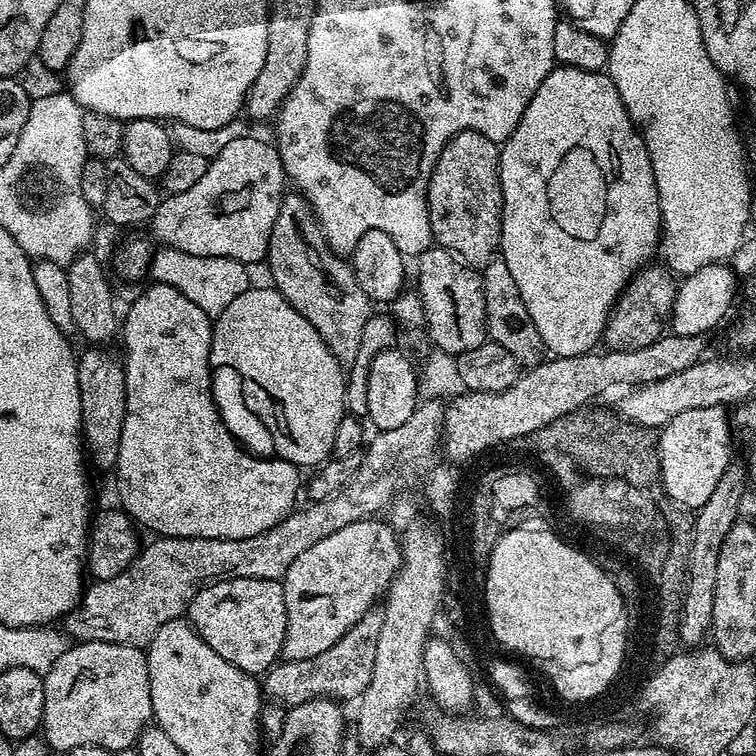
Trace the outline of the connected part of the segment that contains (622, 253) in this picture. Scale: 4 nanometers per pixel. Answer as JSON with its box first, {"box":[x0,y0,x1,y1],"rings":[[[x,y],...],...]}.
{"box":[498,66,662,357],"rings":[[[563,66],[553,67],[552,72],[546,78],[546,82],[542,82],[542,86],[538,86],[538,94],[534,94],[534,98],[530,98],[530,106],[526,106],[526,114],[522,114],[522,122],[518,122],[514,134],[510,134],[510,138],[503,141],[500,150],[500,185],[502,186],[504,205],[502,206],[502,230],[500,231],[500,246],[498,252],[506,262],[506,267],[510,269],[510,274],[514,277],[514,283],[518,286],[518,294],[522,294],[522,302],[526,302],[526,310],[530,314],[530,318],[534,318],[534,326],[538,326],[538,334],[542,334],[542,342],[544,343],[545,349],[547,349],[553,357],[581,356],[583,352],[593,351],[593,349],[601,343],[604,335],[604,327],[608,321],[608,315],[612,313],[612,307],[616,305],[616,299],[618,299],[620,293],[624,291],[624,287],[628,285],[628,281],[632,279],[632,275],[645,267],[645,265],[651,261],[648,259],[650,259],[652,255],[657,255],[662,235],[660,203],[658,202],[658,190],[654,182],[654,170],[650,162],[650,154],[646,150],[644,139],[640,137],[636,125],[633,124],[632,119],[628,116],[622,98],[618,94],[614,82],[608,77],[607,71],[591,72],[590,70],[578,70],[577,68],[565,68]]]}

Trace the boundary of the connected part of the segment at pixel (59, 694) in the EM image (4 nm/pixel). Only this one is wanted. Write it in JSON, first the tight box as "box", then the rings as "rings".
{"box":[42,640,153,754],"rings":[[[85,640],[83,642],[73,643],[64,651],[62,658],[58,658],[58,662],[54,662],[54,666],[50,666],[50,670],[43,673],[43,677],[44,723],[42,725],[42,738],[47,741],[48,747],[57,753],[62,754],[66,750],[74,750],[75,748],[105,748],[106,750],[110,750],[113,754],[120,754],[120,752],[126,751],[131,744],[133,747],[133,745],[139,741],[144,729],[153,723],[148,658],[135,644],[111,644],[110,642],[102,642],[101,640]]]}

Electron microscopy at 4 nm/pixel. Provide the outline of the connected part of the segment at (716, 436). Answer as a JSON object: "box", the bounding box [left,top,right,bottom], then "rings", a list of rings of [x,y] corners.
{"box":[656,406,734,509],"rings":[[[702,406],[698,410],[686,410],[686,414],[678,414],[663,428],[659,429],[656,441],[658,462],[660,463],[660,480],[665,494],[673,504],[685,509],[701,508],[710,498],[714,486],[718,486],[718,478],[726,474],[729,464],[733,463],[732,436],[734,428],[725,409],[721,406]]]}

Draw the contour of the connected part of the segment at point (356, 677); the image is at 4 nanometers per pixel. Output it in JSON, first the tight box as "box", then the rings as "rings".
{"box":[262,611,383,708],"rings":[[[379,611],[367,612],[330,650],[322,650],[314,658],[305,660],[281,659],[262,676],[262,692],[269,701],[288,708],[307,700],[335,698],[337,701],[355,701],[370,686],[370,674],[374,674],[374,654],[378,654],[378,634],[382,634],[383,615]]]}

